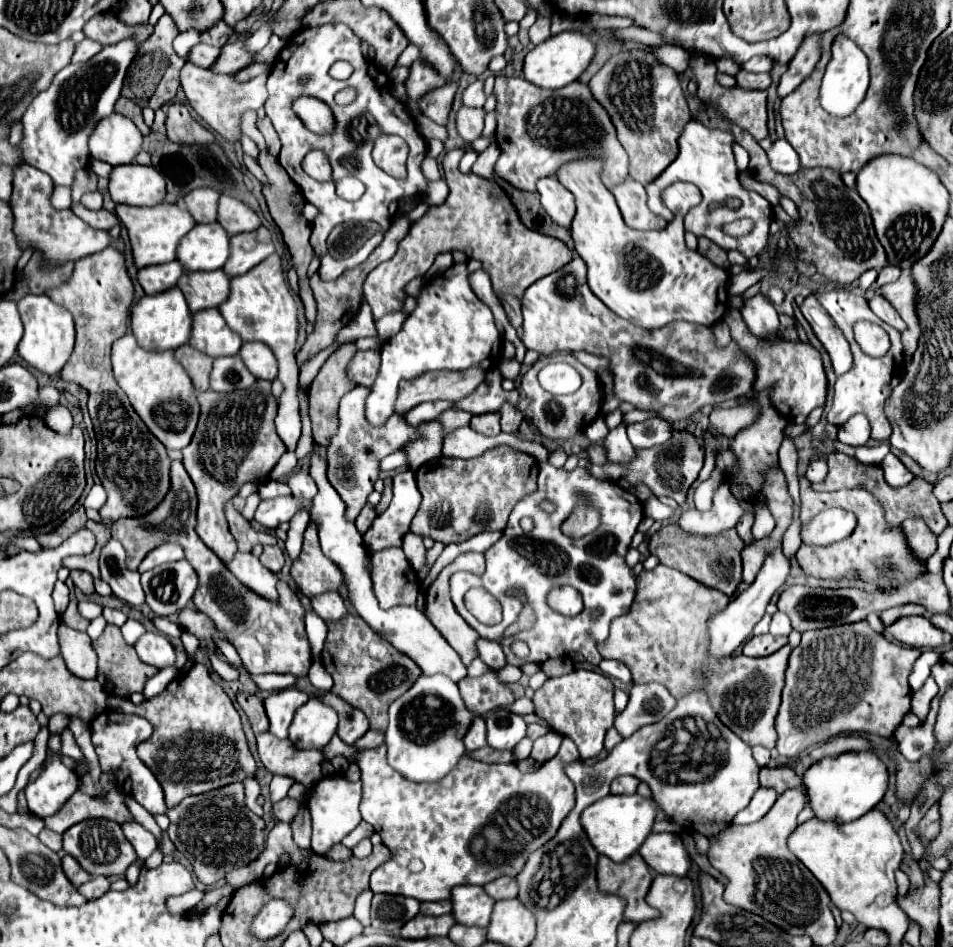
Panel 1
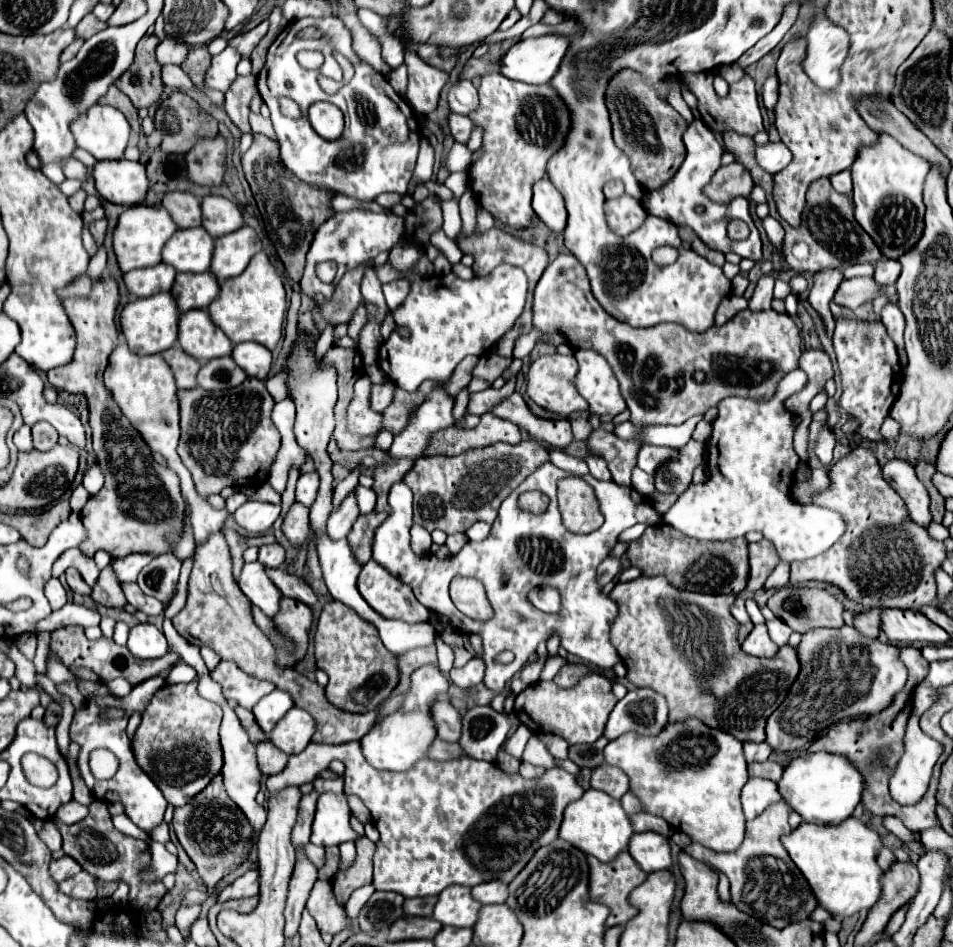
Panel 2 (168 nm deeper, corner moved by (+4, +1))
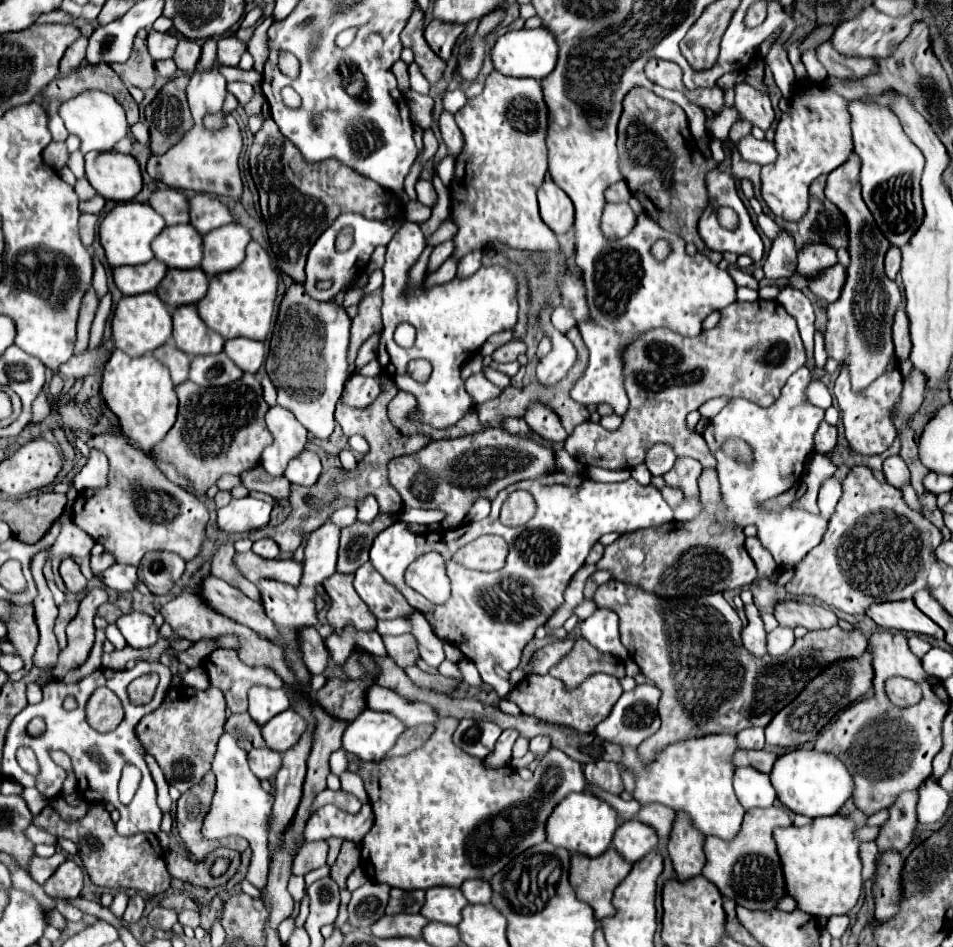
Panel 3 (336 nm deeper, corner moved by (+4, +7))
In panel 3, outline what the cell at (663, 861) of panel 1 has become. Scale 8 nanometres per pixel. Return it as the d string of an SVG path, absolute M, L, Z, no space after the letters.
M628 820L622 822L620 828L616 830L616 836L612 838L612 846L620 852L620 856L624 856L624 860L628 860L630 864L638 862L640 858L644 858L650 850L656 848L658 836L656 832L638 822L638 820Z

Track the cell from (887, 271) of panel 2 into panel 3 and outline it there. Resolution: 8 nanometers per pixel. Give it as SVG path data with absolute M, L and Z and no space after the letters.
M890 248L890 250L886 252L884 266L886 266L886 276L894 280L896 274L900 272L900 250L898 250L898 248Z

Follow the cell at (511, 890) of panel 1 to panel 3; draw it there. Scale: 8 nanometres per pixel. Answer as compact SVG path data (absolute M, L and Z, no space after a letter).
M466 880L460 890L466 896L468 904L488 904L492 896L490 884L486 880Z

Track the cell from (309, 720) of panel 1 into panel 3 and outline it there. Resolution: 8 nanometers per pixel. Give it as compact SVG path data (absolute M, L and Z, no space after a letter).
M288 708L262 726L262 736L268 748L276 752L286 752L300 740L304 730L306 730L306 720L292 708Z

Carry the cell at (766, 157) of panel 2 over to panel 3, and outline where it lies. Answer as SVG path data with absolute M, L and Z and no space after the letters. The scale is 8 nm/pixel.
M752 134L742 138L738 144L738 154L746 160L746 162L756 162L760 166L770 164L772 160L776 160L776 148L772 142L768 140L756 140Z

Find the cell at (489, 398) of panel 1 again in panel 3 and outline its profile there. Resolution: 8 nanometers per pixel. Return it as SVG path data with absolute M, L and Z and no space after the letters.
M532 404L532 408L526 410L524 420L528 426L544 440L550 442L564 442L566 440L566 430L560 424L560 418L544 404Z

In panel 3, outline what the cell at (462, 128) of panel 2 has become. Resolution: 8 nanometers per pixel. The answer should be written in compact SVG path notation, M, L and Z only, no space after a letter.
M442 112L438 122L440 122L440 134L442 134L442 140L444 140L444 144L446 144L448 156L450 156L450 158L458 156L460 150L462 150L462 146L464 146L464 140L462 140L460 128L458 128L456 122L454 122L454 114Z

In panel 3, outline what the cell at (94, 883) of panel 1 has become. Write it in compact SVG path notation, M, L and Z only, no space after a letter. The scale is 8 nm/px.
M66 860L44 884L44 892L50 898L78 898L82 890L82 878L84 878L82 868L76 862Z

